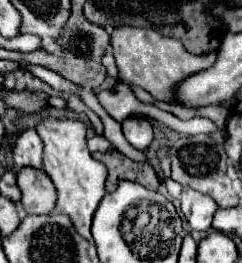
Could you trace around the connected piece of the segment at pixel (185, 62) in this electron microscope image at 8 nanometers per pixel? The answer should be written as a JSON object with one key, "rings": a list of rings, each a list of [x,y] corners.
{"rings":[[[122,26],[112,32],[112,48],[116,66],[120,70],[120,80],[140,86],[148,90],[156,100],[182,106],[176,98],[176,84],[190,78],[192,74],[198,74],[202,70],[208,70],[216,62],[216,52],[194,56],[182,48],[182,44],[174,38],[164,38],[156,30],[150,28],[132,28]]]}

